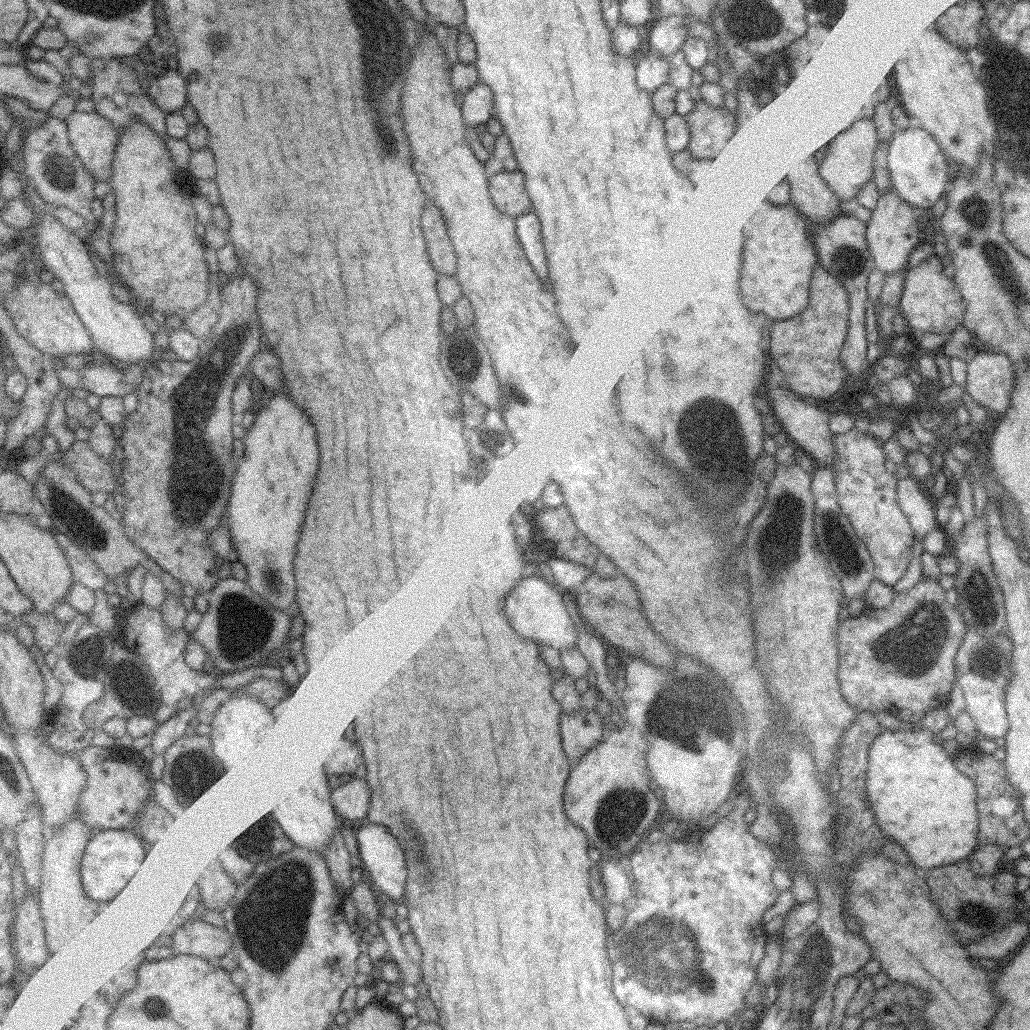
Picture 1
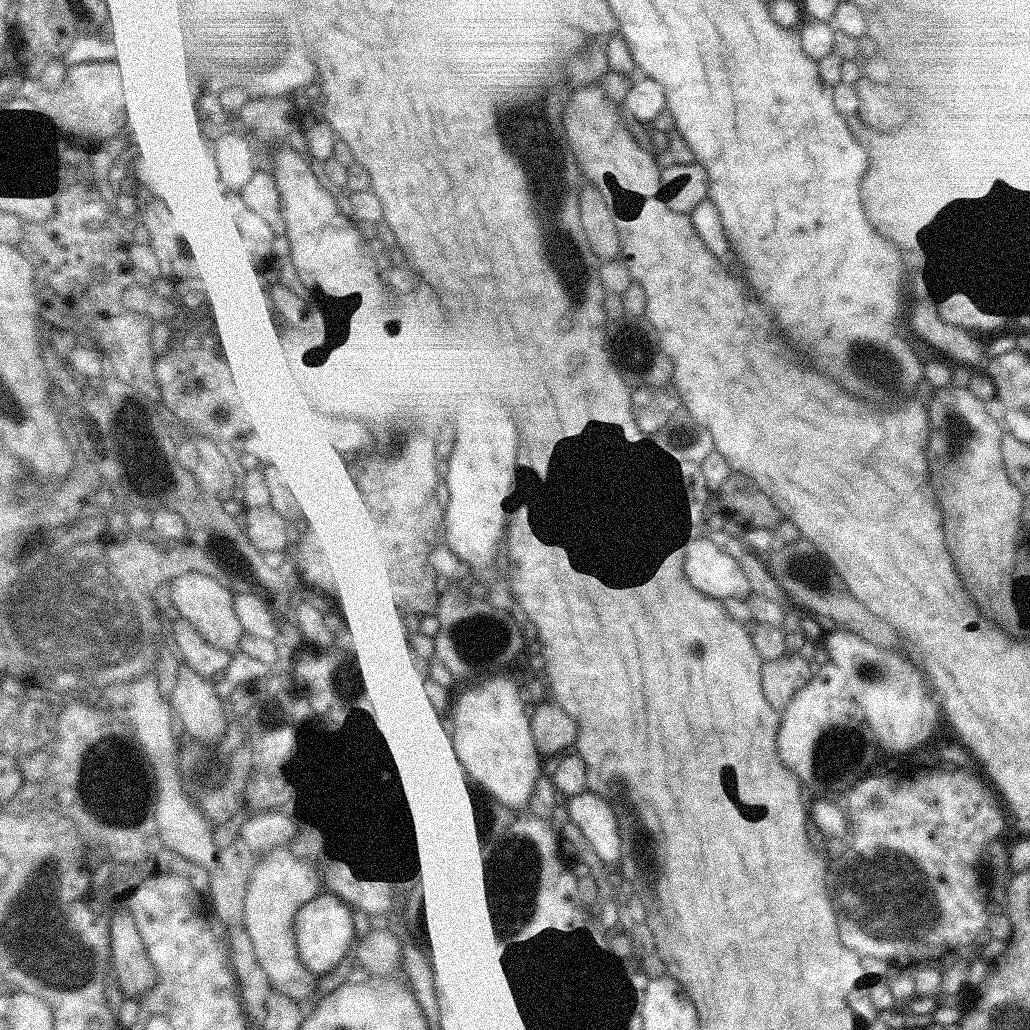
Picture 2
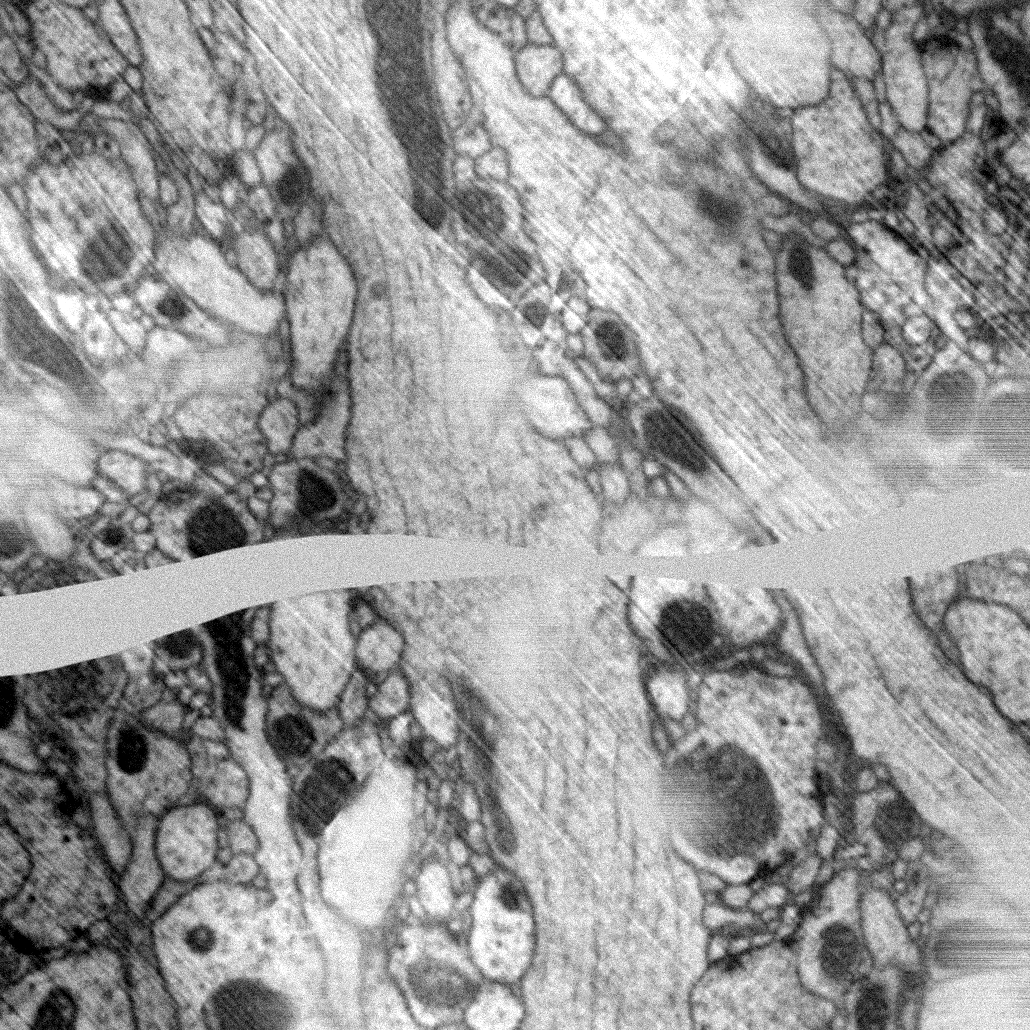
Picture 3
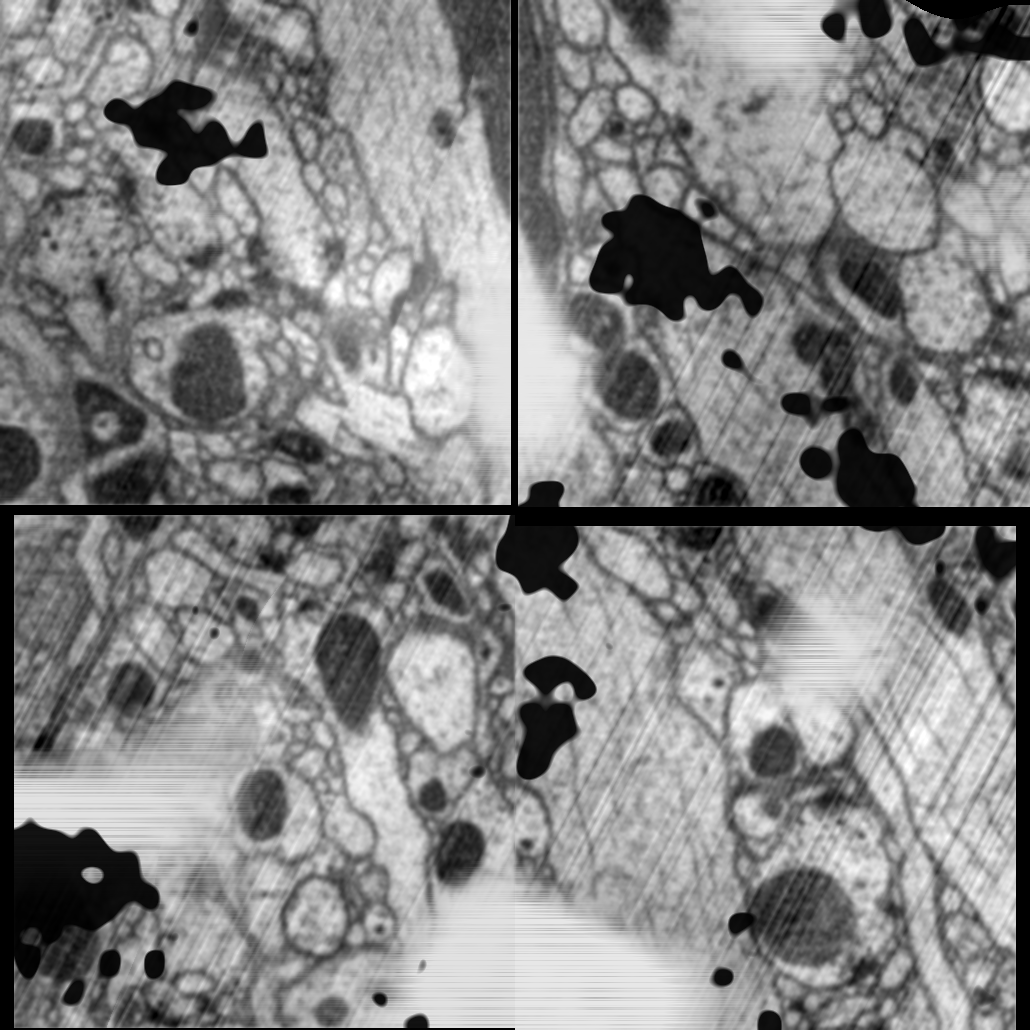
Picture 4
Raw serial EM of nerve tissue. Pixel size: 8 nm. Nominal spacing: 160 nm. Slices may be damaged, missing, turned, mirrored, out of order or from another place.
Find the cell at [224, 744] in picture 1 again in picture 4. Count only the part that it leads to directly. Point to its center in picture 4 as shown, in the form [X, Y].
[433, 675]

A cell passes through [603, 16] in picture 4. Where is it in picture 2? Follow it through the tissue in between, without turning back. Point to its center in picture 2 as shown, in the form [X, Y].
[589, 12]

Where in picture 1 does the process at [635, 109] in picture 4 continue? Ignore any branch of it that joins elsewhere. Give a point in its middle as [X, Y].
[478, 104]

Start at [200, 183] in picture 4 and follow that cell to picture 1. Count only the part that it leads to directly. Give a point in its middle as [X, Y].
[16, 81]

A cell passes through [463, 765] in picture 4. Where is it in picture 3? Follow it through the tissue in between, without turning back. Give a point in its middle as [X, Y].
[300, 735]

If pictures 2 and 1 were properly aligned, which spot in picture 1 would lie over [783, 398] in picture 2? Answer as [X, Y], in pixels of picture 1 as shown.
[626, 442]

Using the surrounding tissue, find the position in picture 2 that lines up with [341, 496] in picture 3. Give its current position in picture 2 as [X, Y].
[516, 621]

